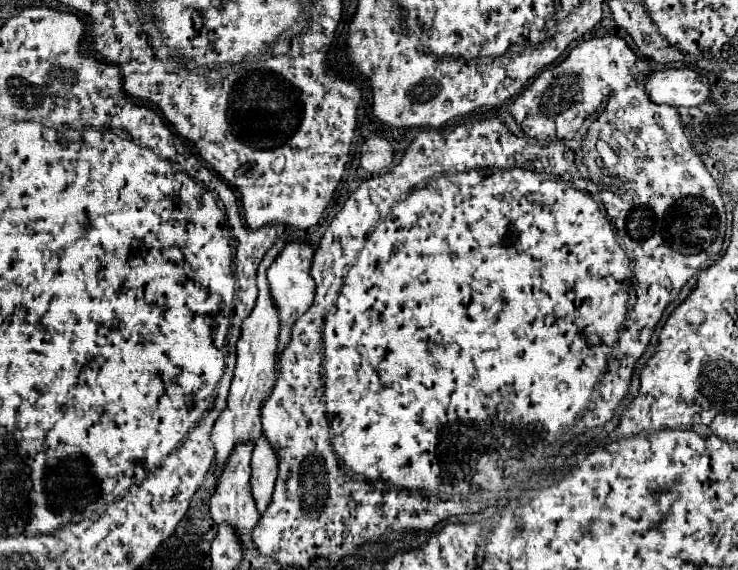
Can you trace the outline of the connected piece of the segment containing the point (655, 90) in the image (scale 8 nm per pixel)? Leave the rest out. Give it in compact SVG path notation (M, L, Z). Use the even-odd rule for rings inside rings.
M662 69L650 75L646 91L654 103L672 107L698 107L710 97L710 79L692 69Z

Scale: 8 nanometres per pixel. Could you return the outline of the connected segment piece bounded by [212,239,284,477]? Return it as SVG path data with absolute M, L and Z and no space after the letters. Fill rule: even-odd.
M276 239L276 245L268 249L266 257L262 259L260 267L258 267L258 301L256 307L252 309L252 313L244 319L242 323L242 335L238 339L238 361L236 361L236 371L234 371L234 379L232 379L232 387L230 387L230 395L228 395L228 407L222 411L222 415L218 417L214 429L212 429L212 445L216 451L216 469L214 475L220 477L222 469L230 457L230 453L234 451L236 445L240 443L256 443L258 435L262 435L262 425L260 425L260 413L262 413L262 403L270 397L274 383L276 383L276 373L274 373L274 365L276 365L276 349L278 349L278 329L280 329L280 319L278 319L278 309L276 303L272 301L270 295L270 285L266 279L266 269L272 265L272 261L276 259L276 255L284 249L284 241Z

